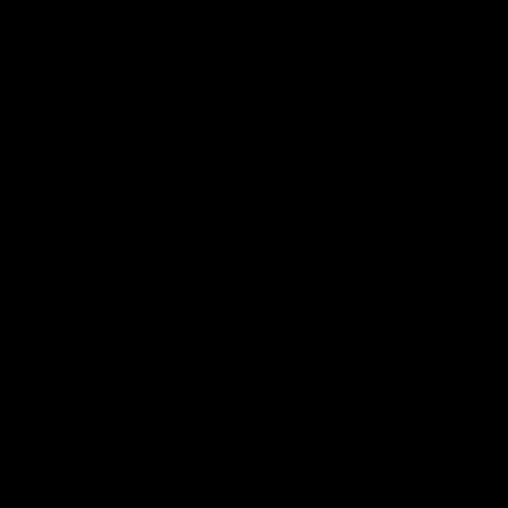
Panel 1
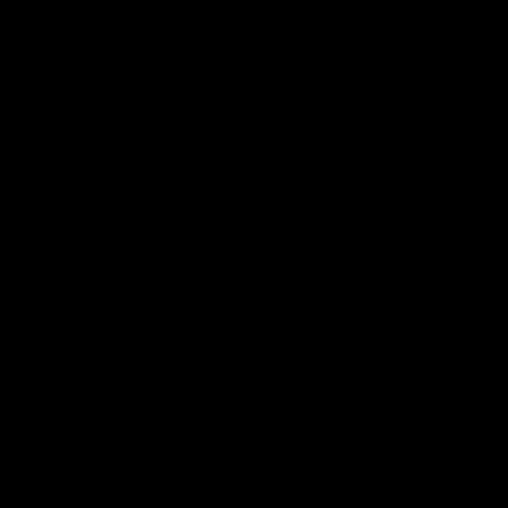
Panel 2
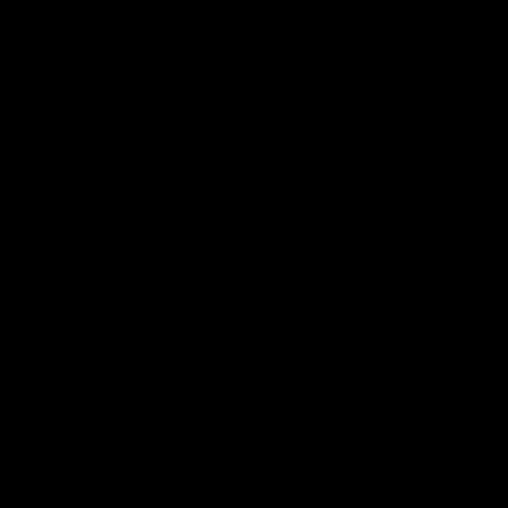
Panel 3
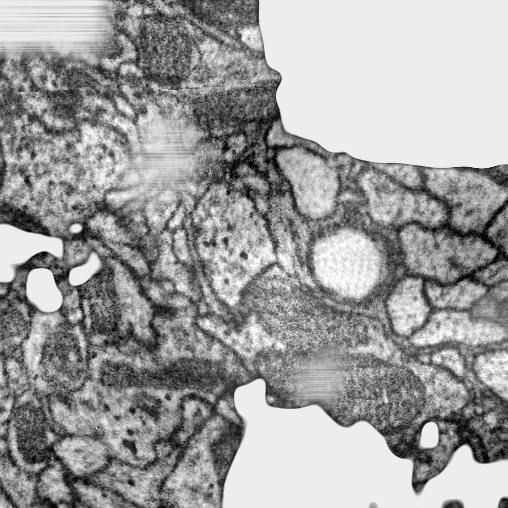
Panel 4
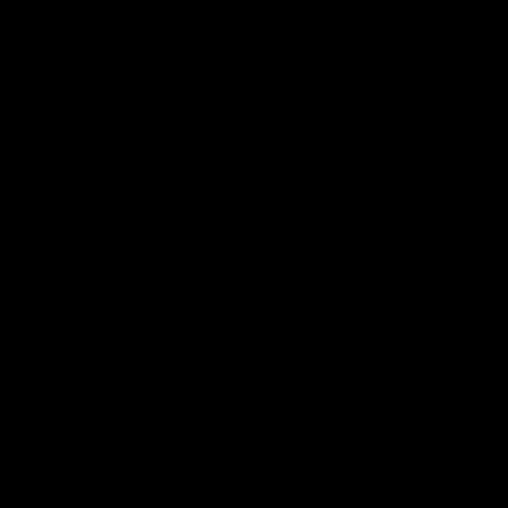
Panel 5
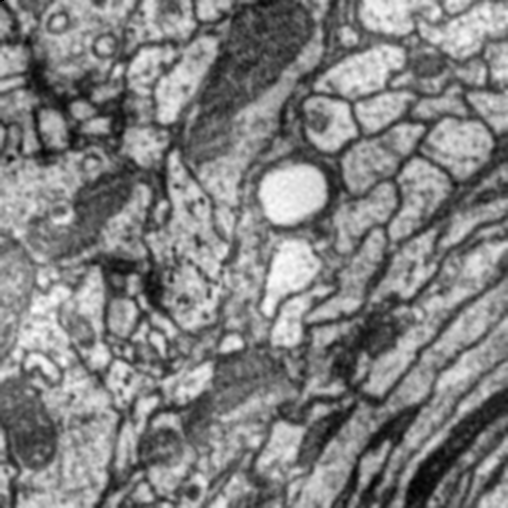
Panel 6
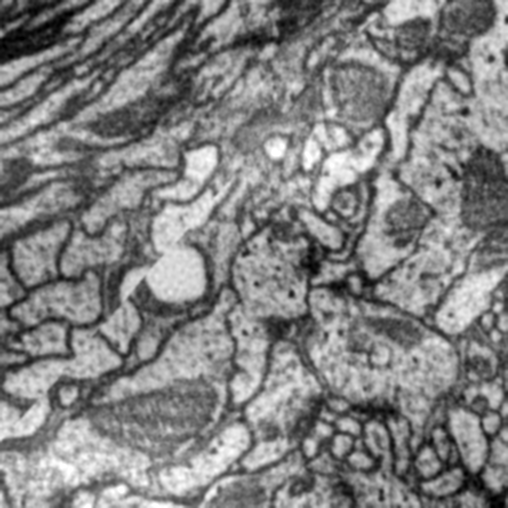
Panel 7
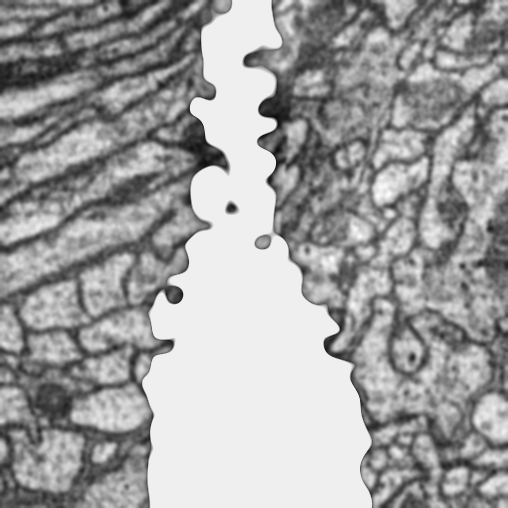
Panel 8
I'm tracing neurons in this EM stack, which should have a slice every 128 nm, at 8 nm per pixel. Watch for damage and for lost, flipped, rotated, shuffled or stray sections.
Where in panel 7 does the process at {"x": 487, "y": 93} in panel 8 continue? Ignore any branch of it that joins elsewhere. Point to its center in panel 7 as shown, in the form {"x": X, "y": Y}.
{"x": 455, "y": 76}

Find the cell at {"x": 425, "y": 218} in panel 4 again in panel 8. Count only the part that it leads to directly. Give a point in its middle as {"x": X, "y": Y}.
{"x": 152, "y": 275}

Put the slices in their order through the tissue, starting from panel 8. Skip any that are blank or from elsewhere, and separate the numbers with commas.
8, 7, 6, 4

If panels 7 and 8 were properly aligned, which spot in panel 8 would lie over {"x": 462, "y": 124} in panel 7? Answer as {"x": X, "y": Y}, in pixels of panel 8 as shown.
{"x": 507, "y": 132}

